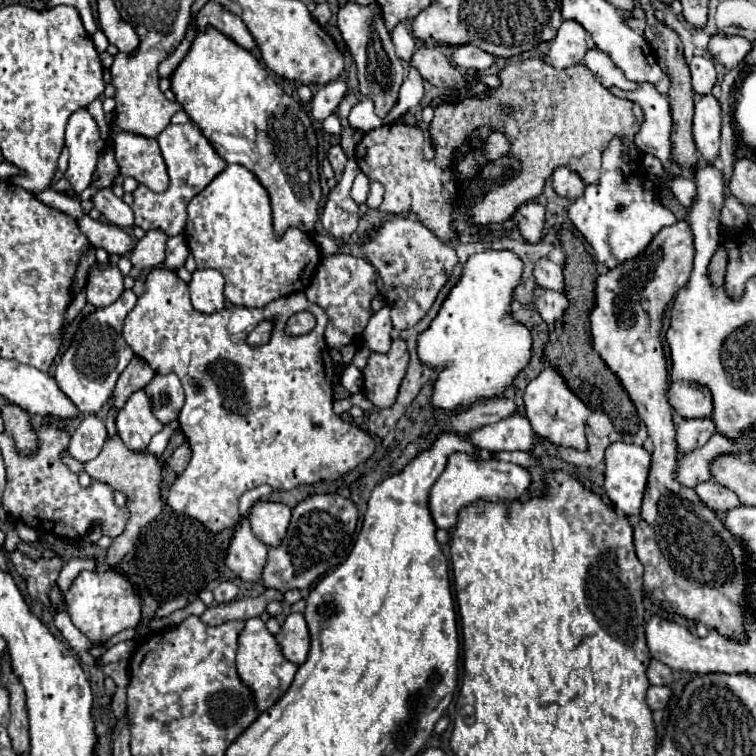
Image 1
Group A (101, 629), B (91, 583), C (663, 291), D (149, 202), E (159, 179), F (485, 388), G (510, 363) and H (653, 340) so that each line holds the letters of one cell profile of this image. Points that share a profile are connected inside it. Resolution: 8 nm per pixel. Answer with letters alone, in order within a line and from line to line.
A B
C H
D
E
F G

